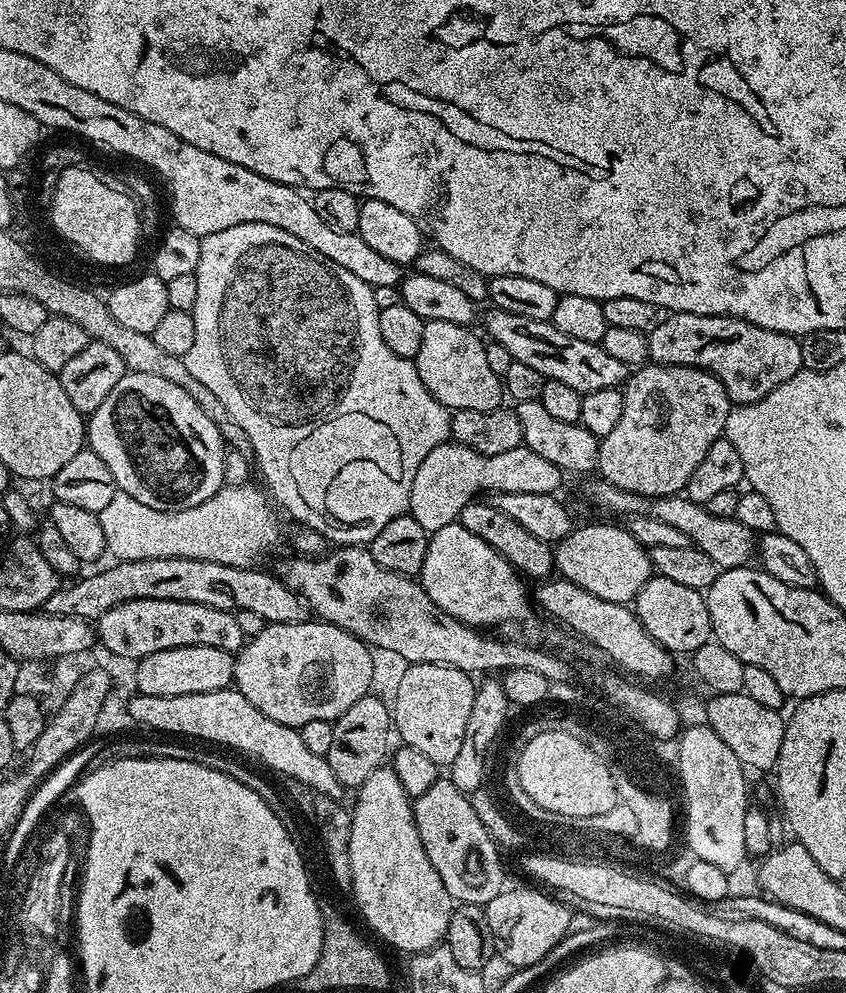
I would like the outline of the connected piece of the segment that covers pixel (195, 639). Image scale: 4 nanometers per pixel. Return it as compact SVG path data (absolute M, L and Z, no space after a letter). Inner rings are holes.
M131 600L114 606L98 621L98 640L108 652L121 656L124 660L137 662L147 655L162 650L172 650L184 646L214 646L220 650L237 653L246 643L246 638L238 626L235 615L226 610L214 610L214 606L198 606L194 602L174 602L173 600Z

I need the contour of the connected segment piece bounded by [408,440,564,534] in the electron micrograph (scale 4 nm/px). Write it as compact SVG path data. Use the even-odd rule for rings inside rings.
M456 441L440 443L426 454L411 483L409 515L430 534L455 523L462 508L479 496L498 493L557 493L564 473L529 447L520 445L503 454L482 455Z

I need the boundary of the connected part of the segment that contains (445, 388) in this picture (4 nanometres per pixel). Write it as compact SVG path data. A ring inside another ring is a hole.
M437 320L427 321L422 330L422 350L418 350L414 358L418 378L422 378L426 390L430 390L430 394L434 394L434 398L445 404L449 410L461 408L462 410L485 412L501 407L506 400L502 378L494 374L494 370L490 370L490 365L488 365L484 349L485 341L479 340L472 331L471 327L462 324L438 322Z

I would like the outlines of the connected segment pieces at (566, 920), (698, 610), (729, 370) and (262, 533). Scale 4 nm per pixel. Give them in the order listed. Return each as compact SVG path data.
M536 886L530 887L509 887L486 905L495 951L499 959L512 963L516 970L528 968L531 964L537 964L543 956L548 956L556 943L564 939L572 928L570 908L559 904L555 895Z
M653 575L636 595L634 611L650 638L657 640L665 650L673 654L697 652L713 639L705 593L690 590L690 586L682 586L670 578Z
M668 312L648 333L648 359L654 364L677 364L713 372L733 405L753 404L782 382L790 382L803 368L802 346L797 337L754 326L733 316L707 316Z
M253 486L228 488L214 493L206 502L190 506L177 512L154 510L142 506L138 498L117 490L114 498L106 505L106 510L98 513L102 522L102 534L106 538L106 549L113 552L117 561L137 560L138 558L202 558L210 562L222 562L226 566L250 568L257 563L260 548L268 548L276 540L276 520L268 500Z

